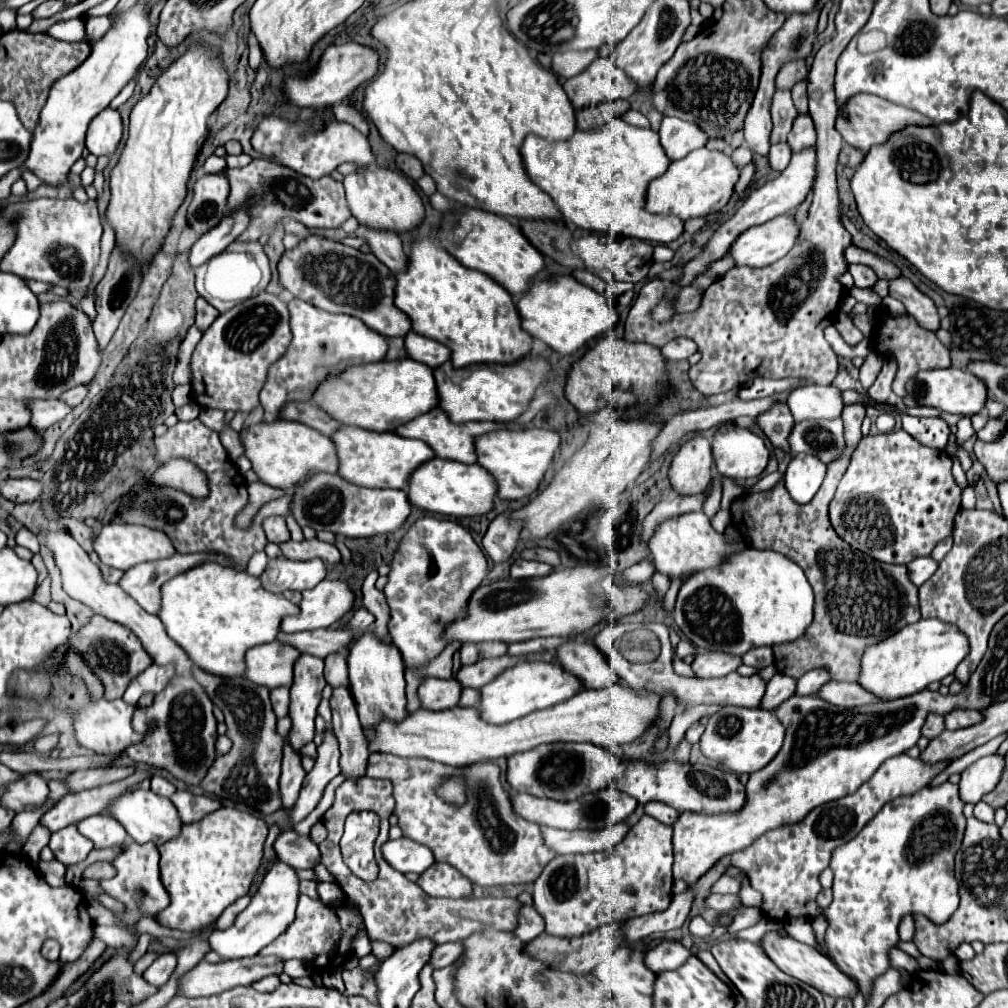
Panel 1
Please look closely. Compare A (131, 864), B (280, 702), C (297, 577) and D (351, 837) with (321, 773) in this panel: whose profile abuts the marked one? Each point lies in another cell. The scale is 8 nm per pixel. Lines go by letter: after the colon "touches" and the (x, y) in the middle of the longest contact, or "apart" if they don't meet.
A: apart
B: apart
C: apart
D: apart

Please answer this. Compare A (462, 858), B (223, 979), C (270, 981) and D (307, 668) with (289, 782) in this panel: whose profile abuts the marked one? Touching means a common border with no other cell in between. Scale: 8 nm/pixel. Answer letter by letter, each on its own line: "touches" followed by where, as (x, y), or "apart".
A: apart
B: apart
C: apart
D: touches (292, 745)

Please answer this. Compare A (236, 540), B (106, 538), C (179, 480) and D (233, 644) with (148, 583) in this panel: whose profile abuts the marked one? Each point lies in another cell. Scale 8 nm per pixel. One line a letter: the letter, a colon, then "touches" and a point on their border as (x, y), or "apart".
A: touches (200, 554)
B: touches (148, 561)
C: apart
D: touches (177, 574)

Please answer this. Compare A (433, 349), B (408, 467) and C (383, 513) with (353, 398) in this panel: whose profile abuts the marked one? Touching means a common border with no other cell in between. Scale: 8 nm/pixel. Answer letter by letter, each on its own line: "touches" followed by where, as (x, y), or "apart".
A: touches (421, 362)
B: touches (369, 430)
C: apart

